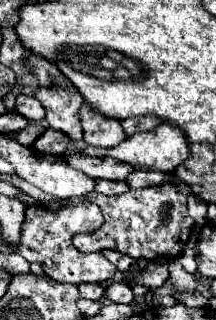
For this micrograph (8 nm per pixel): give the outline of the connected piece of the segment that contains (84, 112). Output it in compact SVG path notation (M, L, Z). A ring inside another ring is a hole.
M86 102L82 104L80 118L82 118L82 128L84 128L84 142L90 146L112 148L126 138L116 118L106 118L98 114L96 110L90 110L90 104Z

